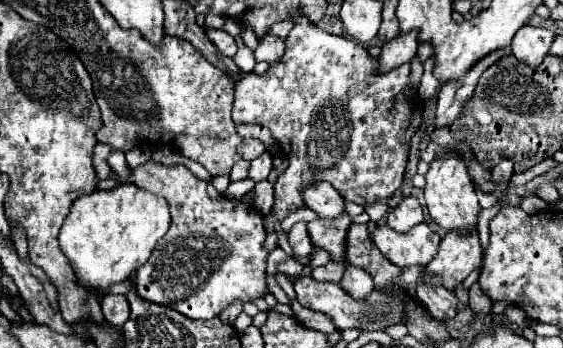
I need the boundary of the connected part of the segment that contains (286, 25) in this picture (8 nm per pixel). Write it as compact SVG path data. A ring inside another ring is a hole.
M285 19L285 21L277 21L275 25L271 25L271 33L277 35L277 37L287 37L289 31L293 29L293 21L291 19Z

